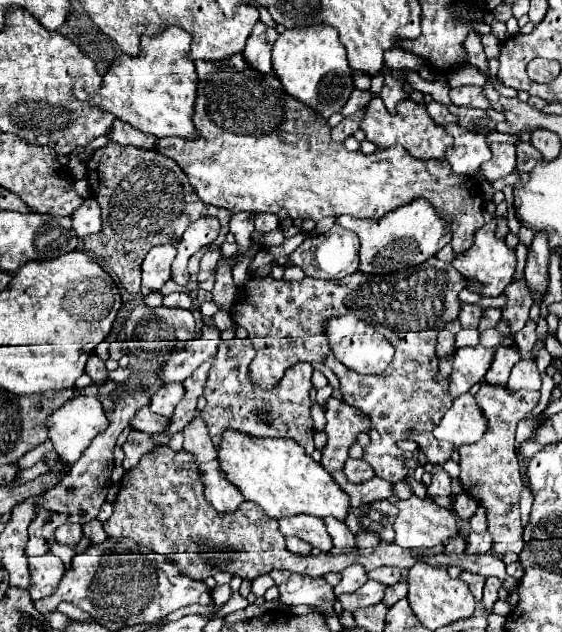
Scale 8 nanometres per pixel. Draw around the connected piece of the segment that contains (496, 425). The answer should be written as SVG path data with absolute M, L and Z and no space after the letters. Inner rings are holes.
M483 381L475 401L489 421L489 431L477 443L459 447L459 479L465 493L475 497L487 509L487 527L493 537L493 551L497 555L519 555L523 549L523 527L519 519L519 495L523 481L515 457L515 429L517 423L539 403L539 391L509 391L505 385L489 385Z

